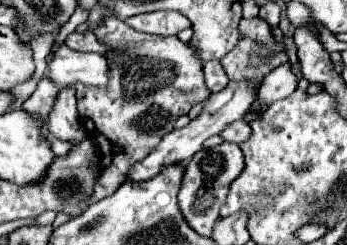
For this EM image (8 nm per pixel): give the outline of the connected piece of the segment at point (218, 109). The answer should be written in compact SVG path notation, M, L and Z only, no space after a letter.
M244 80L244 82L230 82L230 84L226 86L226 90L212 94L210 100L204 104L202 114L200 114L196 120L192 120L186 128L172 130L170 134L166 134L166 136L162 138L162 142L160 142L150 154L146 154L146 158L142 158L142 162L136 162L134 166L130 166L130 174L126 174L126 180L130 180L130 182L132 182L132 180L134 180L134 182L144 182L144 180L150 180L150 178L154 178L156 174L160 174L166 166L188 162L188 160L202 148L202 142L204 142L206 138L210 138L210 136L214 136L214 134L220 134L220 130L222 130L226 124L230 124L230 122L234 122L234 120L240 120L242 114L244 114L246 110L250 110L250 106L252 106L252 102L254 102L254 92L256 92L258 88L260 88L260 84Z

